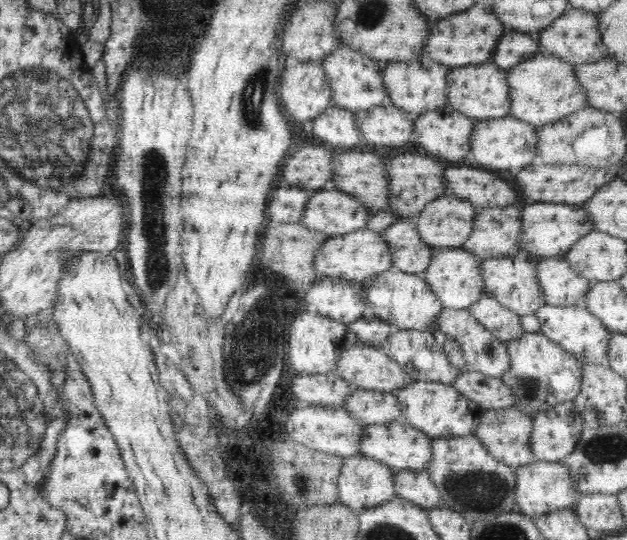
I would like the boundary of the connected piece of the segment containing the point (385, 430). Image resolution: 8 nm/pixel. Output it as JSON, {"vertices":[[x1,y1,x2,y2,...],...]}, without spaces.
{"vertices":[[398,419,387,424,367,425,360,439,359,453,387,465,393,471,424,470,433,457,432,438,419,432,403,420]]}

